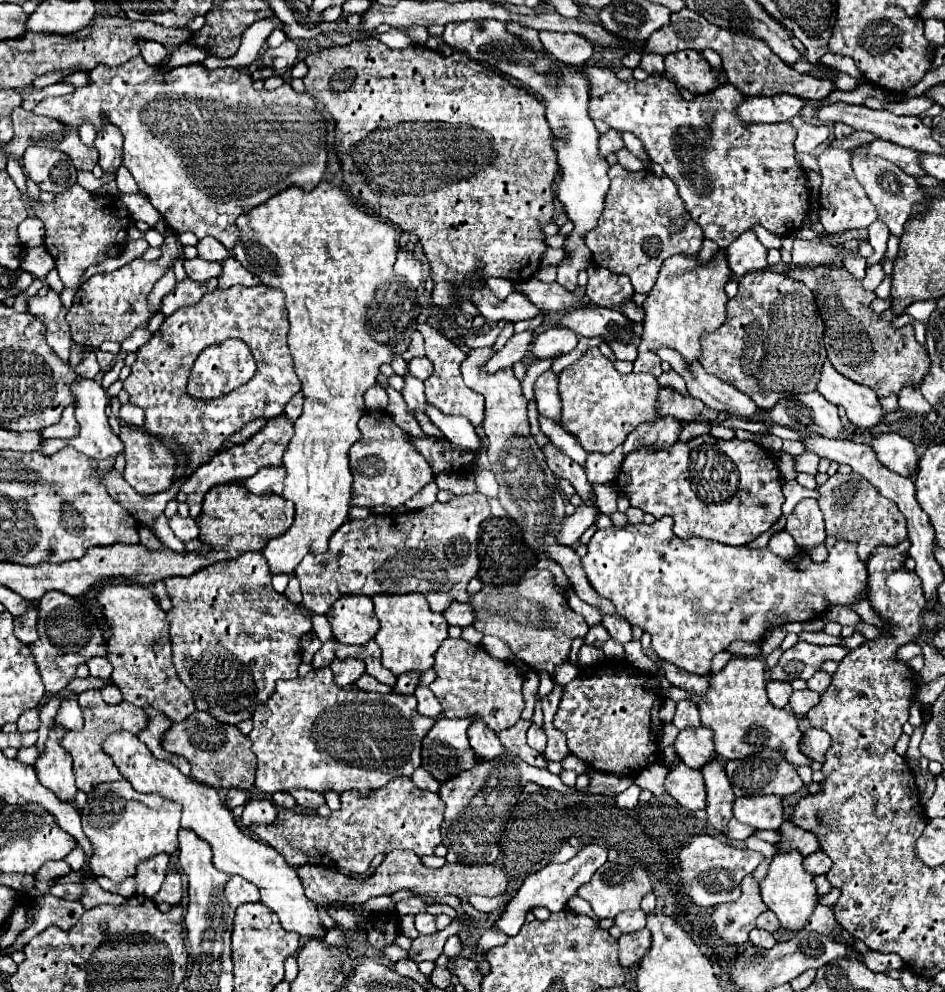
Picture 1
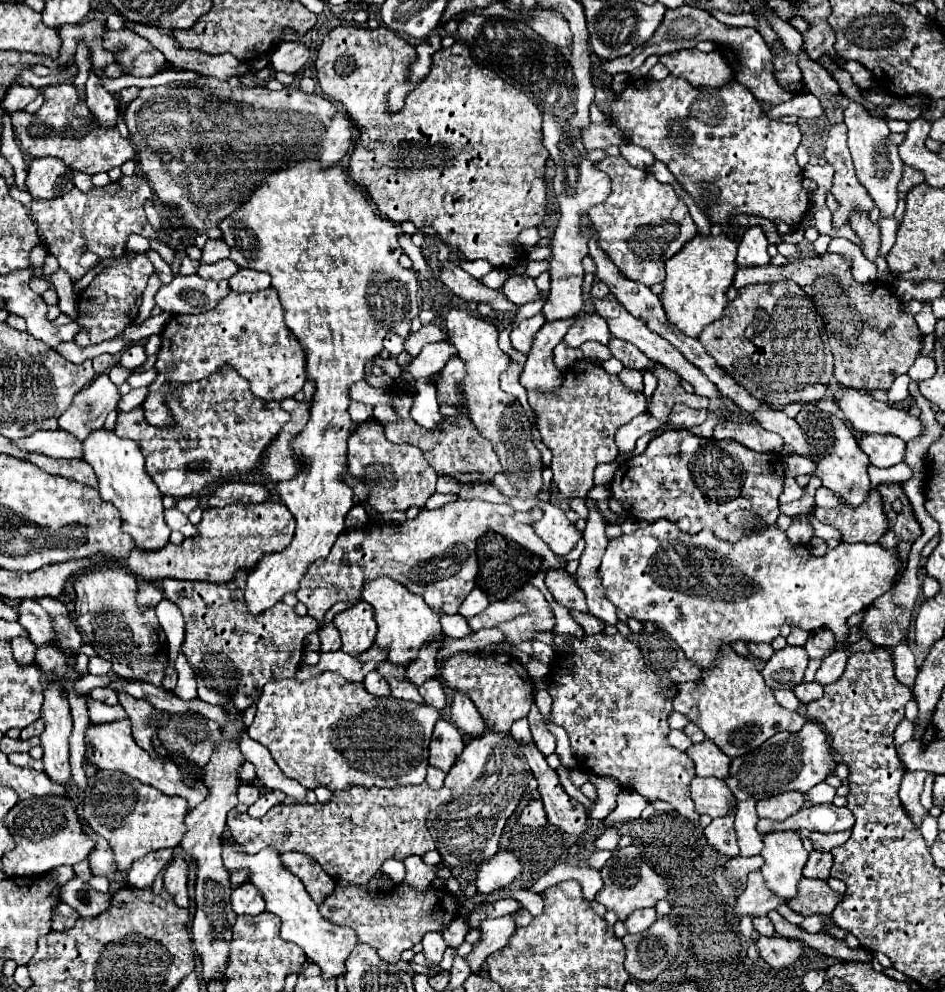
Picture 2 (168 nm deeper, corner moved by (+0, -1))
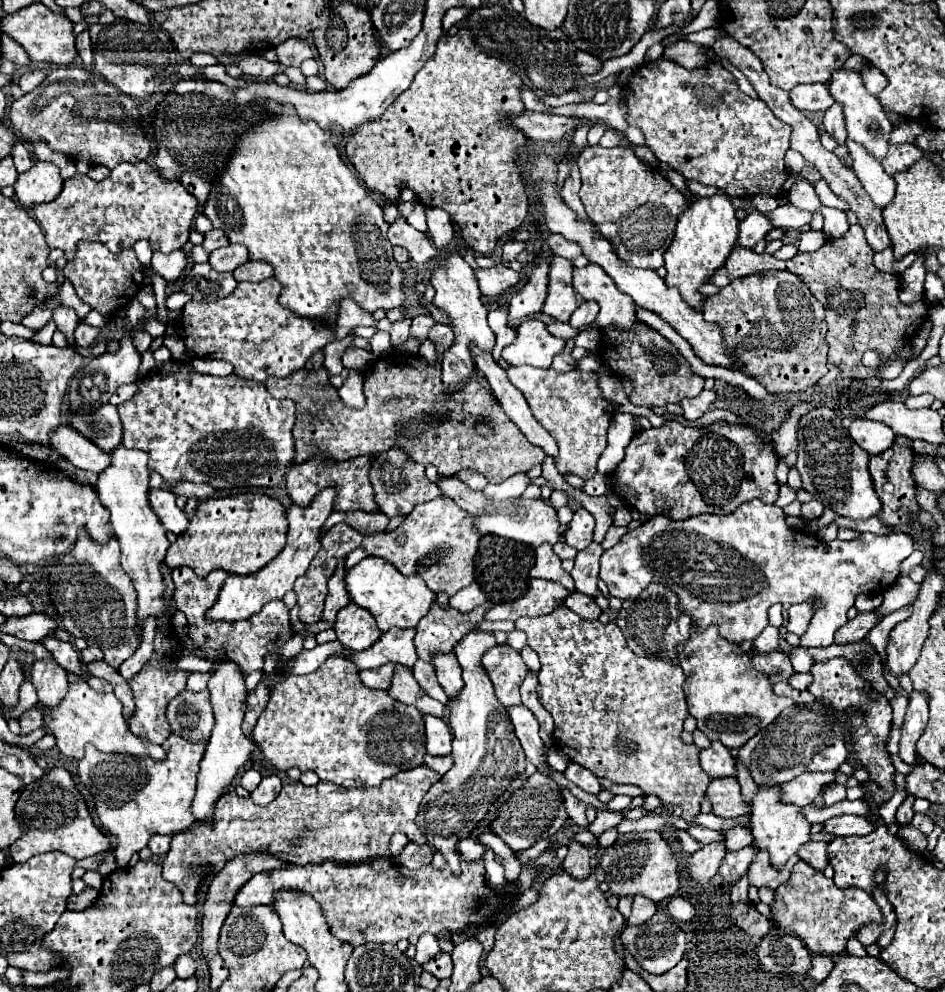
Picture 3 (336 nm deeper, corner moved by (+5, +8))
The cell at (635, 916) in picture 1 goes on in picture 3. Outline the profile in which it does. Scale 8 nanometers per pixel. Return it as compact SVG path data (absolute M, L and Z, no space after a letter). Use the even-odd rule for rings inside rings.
M636 896L634 898L634 904L632 904L632 914L628 918L628 924L630 926L636 926L636 924L644 924L646 920L650 920L656 912L656 904L644 896Z

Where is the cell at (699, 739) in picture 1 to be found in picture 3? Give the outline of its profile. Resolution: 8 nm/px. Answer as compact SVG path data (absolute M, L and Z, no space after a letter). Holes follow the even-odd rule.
M712 742L710 748L700 752L700 766L708 772L710 778L734 776L736 762L732 752L722 742Z

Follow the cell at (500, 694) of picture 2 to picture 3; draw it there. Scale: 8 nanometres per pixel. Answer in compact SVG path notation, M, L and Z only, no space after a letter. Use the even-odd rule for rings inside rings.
M508 644L494 646L484 652L482 664L494 684L498 700L504 706L520 704L520 684L528 674L528 666L524 664L520 652Z

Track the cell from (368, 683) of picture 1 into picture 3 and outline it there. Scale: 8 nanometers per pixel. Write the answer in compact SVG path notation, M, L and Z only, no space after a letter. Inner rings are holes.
M392 662L374 670L360 670L360 680L364 682L364 686L376 688L376 690L388 690L392 684L392 676L394 676Z

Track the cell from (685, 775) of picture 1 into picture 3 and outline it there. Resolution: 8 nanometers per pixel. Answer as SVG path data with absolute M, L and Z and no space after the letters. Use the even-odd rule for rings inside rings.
M716 778L710 782L706 796L712 802L712 812L720 818L750 816L750 804L742 800L740 784L736 778Z

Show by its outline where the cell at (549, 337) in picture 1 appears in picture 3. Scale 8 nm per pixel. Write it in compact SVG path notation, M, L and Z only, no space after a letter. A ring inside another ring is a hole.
M582 302L572 318L570 318L570 326L572 328L582 328L582 326L590 326L594 320L596 320L596 314L598 314L598 306L596 302Z

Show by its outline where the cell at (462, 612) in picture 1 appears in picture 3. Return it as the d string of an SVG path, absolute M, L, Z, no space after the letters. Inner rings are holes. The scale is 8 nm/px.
M530 580L530 590L506 604L494 604L486 612L486 620L518 620L520 616L544 616L550 614L554 608L564 604L564 598L570 592L560 586L560 582L550 582L550 580Z

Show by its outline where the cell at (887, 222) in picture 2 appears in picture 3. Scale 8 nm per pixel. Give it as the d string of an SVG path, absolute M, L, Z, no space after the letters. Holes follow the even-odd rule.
M850 138L846 140L846 146L854 158L852 170L858 176L858 180L862 182L864 190L870 194L870 198L876 202L876 206L880 206L880 208L888 206L890 200L894 198L894 188L896 188L894 178L884 172L882 164L874 156L870 156L864 150L864 146L860 146L858 142L854 142Z

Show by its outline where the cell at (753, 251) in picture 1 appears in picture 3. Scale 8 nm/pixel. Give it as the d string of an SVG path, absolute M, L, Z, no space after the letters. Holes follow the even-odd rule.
M752 212L740 222L740 234L738 234L738 244L744 248L754 248L756 242L760 242L770 230L772 230L772 220L762 214L762 212Z

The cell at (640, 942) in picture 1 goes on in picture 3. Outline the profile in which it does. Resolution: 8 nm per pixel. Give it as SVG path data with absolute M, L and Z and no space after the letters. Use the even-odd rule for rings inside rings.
M658 910L648 922L640 924L640 926L626 926L626 930L622 932L622 944L626 946L626 950L636 958L636 962L650 974L664 974L670 968L674 968L678 964L678 960L682 958L682 954L686 952L686 938L684 938L684 930L678 926L678 922L666 914L664 910Z

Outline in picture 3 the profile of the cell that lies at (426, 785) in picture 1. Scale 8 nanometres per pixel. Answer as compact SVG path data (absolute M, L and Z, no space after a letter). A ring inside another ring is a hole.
M426 754L424 764L426 764L428 768L436 770L438 774L446 774L446 772L450 770L450 766L452 766L452 756L450 756L450 754L448 754L448 756L430 756L430 754Z

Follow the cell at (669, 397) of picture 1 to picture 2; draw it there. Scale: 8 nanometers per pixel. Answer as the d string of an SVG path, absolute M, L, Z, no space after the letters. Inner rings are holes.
M655 365L653 373L659 379L659 385L657 385L657 389L651 397L651 403L649 403L649 413L655 419L665 421L667 415L671 413L673 405L677 405L677 403L683 403L683 405L693 407L693 409L707 409L709 399L687 393L679 383L681 381L679 375L675 375L673 371L669 371L667 367L661 367L661 365Z

